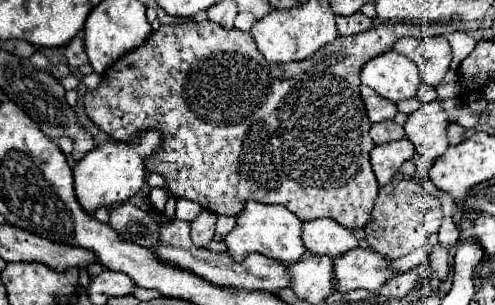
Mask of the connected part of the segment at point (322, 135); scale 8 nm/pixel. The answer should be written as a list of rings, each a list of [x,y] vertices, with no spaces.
[[[210,20],[162,24],[160,30],[152,32],[140,48],[136,48],[136,50],[124,54],[120,60],[116,60],[116,64],[112,64],[108,68],[108,72],[104,72],[102,82],[96,90],[88,90],[84,94],[84,110],[90,116],[90,120],[100,130],[110,134],[116,142],[130,142],[134,138],[134,134],[138,134],[138,132],[158,130],[164,136],[164,144],[160,144],[160,148],[152,156],[148,156],[148,160],[144,160],[144,166],[148,172],[158,172],[160,176],[164,176],[170,194],[176,198],[194,200],[202,208],[210,210],[214,214],[224,214],[224,216],[238,216],[248,200],[254,200],[260,204],[282,204],[290,212],[294,212],[302,222],[316,220],[316,218],[332,218],[348,230],[362,230],[364,224],[368,224],[368,220],[370,220],[374,200],[378,196],[378,182],[376,182],[376,176],[370,166],[370,150],[374,148],[374,142],[368,134],[372,124],[366,116],[366,108],[364,108],[364,102],[360,96],[360,70],[368,60],[392,50],[392,46],[398,38],[404,38],[404,36],[432,38],[432,36],[448,36],[452,32],[456,32],[456,28],[444,26],[444,24],[430,24],[430,26],[428,24],[418,24],[418,26],[378,24],[376,28],[370,28],[366,32],[360,32],[360,34],[354,34],[348,38],[338,36],[336,40],[332,40],[332,44],[326,44],[324,48],[320,48],[320,52],[316,52],[316,56],[312,56],[312,60],[302,60],[300,64],[268,64],[264,60],[264,56],[260,56],[260,52],[256,50],[252,36],[238,28],[220,28],[218,24],[212,24]]]

